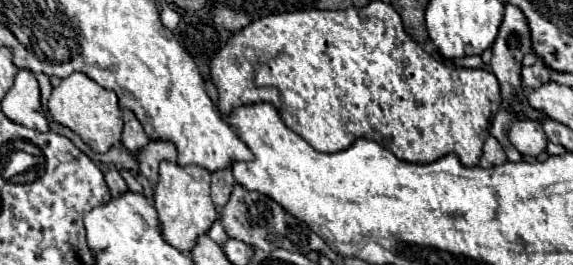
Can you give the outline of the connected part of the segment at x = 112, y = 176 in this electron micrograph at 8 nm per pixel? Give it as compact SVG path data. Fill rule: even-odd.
M112 169L112 171L108 171L108 173L106 173L106 183L108 183L108 187L110 187L110 191L112 191L112 197L114 197L114 199L116 199L116 197L120 197L120 195L124 195L124 193L128 191L128 185L126 185L124 177L122 177L116 169Z

